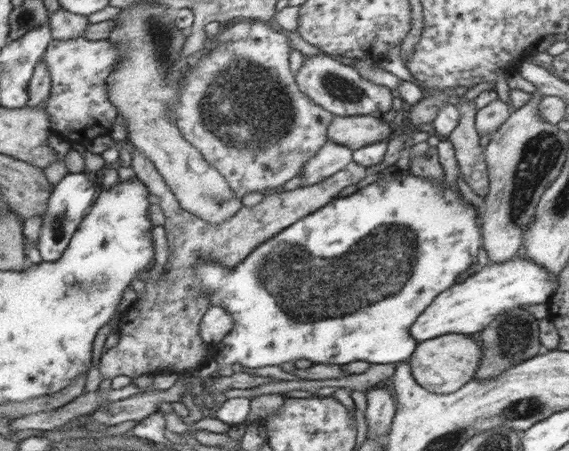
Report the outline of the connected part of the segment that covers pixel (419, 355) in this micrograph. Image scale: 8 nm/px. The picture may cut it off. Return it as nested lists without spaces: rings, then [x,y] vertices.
[[[452,333],[435,339],[420,341],[408,359],[411,375],[428,392],[448,393],[458,391],[474,376],[482,359],[482,348],[468,335]]]

